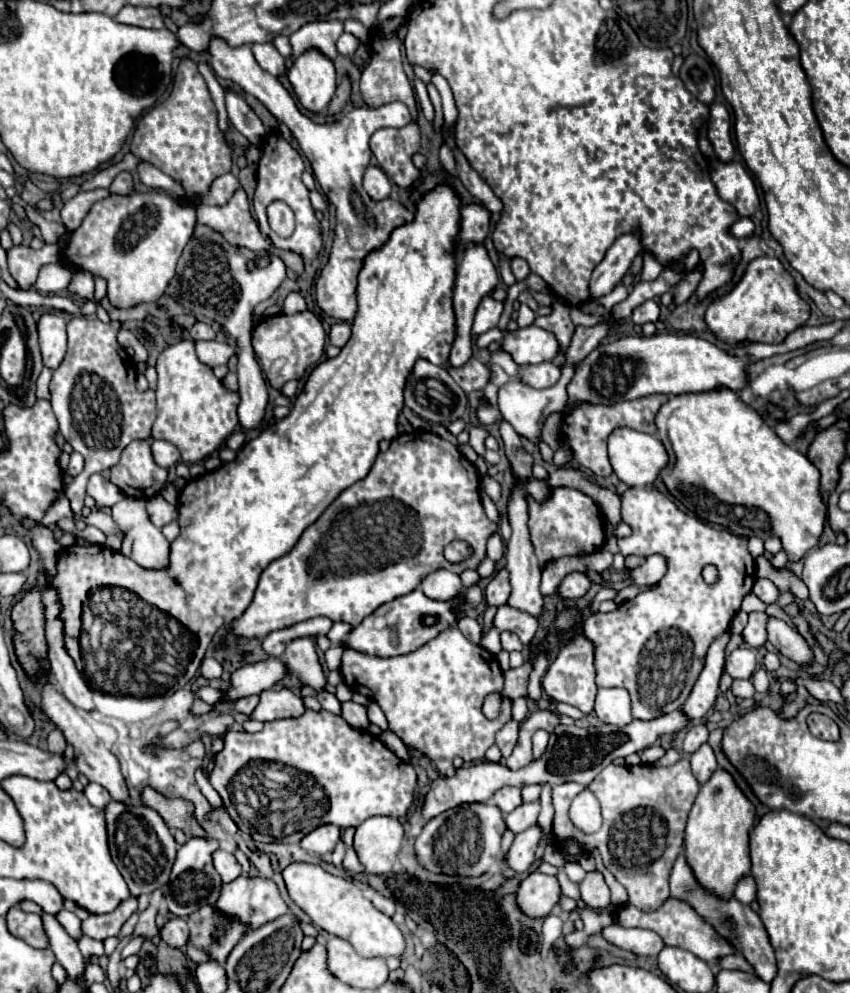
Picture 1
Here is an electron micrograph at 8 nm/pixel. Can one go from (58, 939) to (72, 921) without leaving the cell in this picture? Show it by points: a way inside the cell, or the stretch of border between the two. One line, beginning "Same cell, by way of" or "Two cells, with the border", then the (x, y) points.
Two cells, with the border (57, 915), (65, 931), (73, 939), (78, 940)

